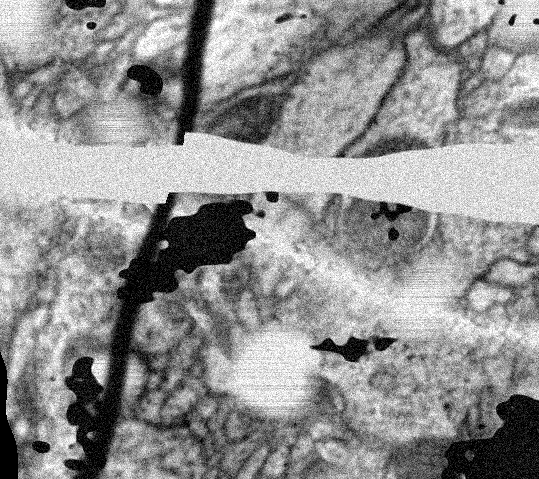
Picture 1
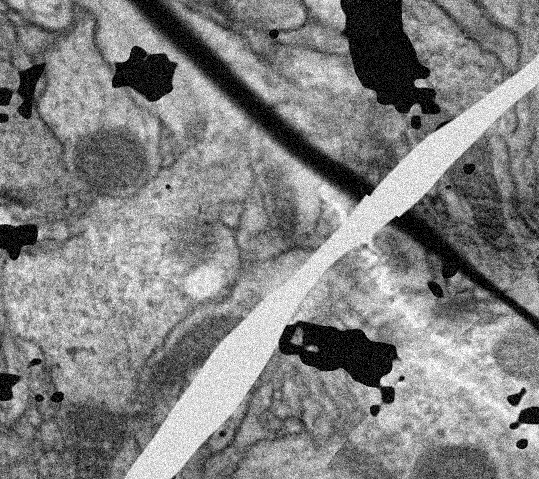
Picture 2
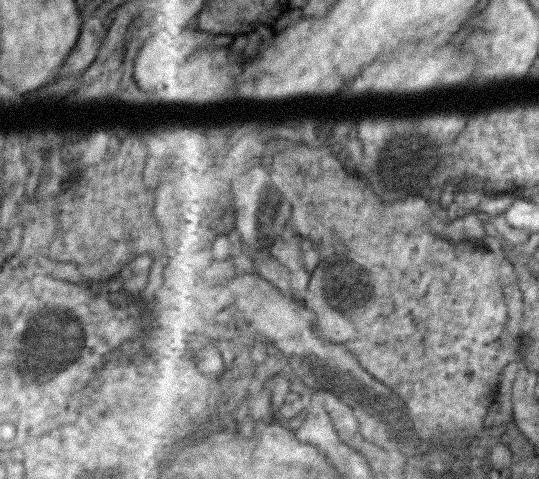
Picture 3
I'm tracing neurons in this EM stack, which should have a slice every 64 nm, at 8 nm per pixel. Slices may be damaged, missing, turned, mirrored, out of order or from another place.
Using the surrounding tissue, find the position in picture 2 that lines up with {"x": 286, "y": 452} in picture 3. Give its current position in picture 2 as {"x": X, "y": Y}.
{"x": 285, "y": 452}

